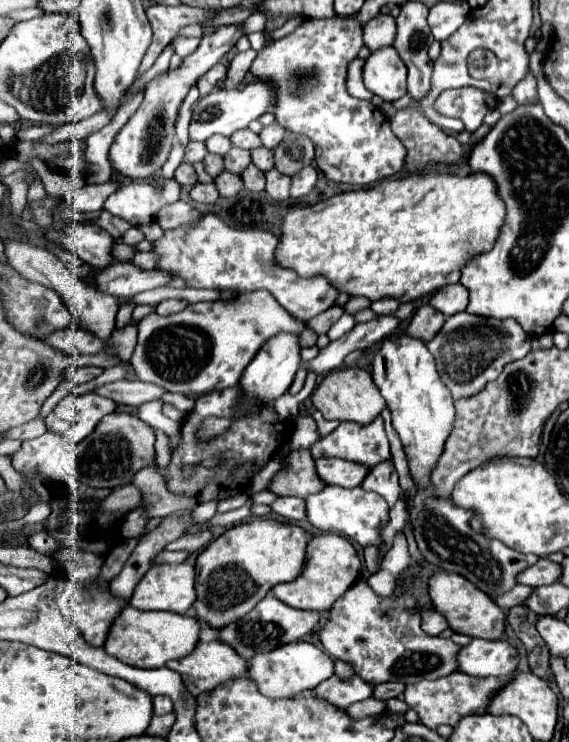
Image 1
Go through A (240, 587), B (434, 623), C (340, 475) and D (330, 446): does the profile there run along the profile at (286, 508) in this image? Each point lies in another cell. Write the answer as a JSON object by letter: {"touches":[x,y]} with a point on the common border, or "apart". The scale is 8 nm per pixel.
{"A":{"touches":[283,519]},"B":"apart","C":"apart","D":"apart"}

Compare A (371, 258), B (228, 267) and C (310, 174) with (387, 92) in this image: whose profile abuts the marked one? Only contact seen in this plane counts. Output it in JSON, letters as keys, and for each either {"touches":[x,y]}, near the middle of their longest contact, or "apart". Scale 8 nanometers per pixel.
{"A":"apart","B":"apart","C":"apart"}

